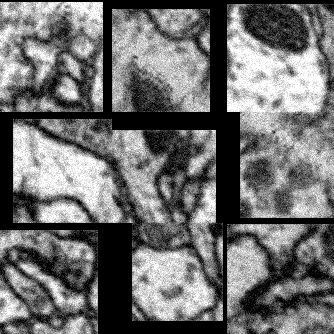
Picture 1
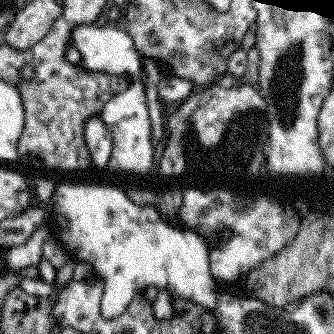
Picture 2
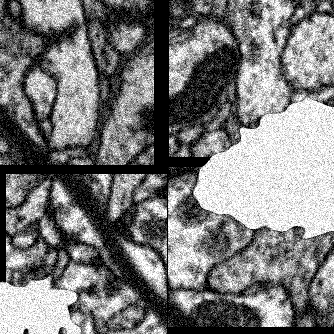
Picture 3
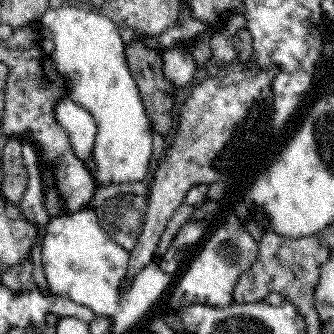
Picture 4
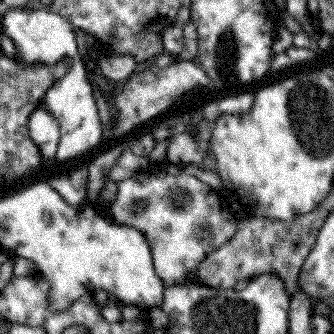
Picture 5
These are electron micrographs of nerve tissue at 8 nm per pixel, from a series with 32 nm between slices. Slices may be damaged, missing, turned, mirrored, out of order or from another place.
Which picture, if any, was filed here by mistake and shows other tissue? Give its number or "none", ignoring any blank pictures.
none

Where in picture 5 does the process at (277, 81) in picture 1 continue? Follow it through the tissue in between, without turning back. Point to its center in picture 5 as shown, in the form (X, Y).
(280, 162)

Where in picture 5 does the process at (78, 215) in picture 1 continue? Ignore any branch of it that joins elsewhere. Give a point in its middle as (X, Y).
(44, 130)

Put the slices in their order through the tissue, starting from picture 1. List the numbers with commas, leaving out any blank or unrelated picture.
1, 4, 3, 5, 2

